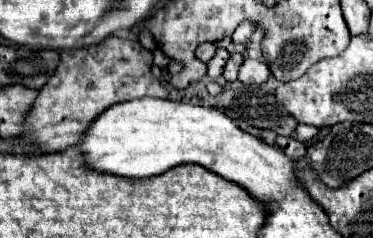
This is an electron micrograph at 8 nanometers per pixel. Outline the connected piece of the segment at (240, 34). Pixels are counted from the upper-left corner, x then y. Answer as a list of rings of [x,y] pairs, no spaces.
[[[246,21],[246,23],[242,23],[234,33],[232,33],[232,41],[234,43],[246,43],[248,39],[250,39],[250,35],[254,33],[254,29],[256,29],[256,25],[254,23],[250,23],[250,21]]]

